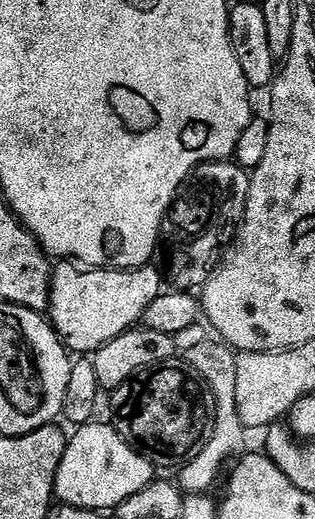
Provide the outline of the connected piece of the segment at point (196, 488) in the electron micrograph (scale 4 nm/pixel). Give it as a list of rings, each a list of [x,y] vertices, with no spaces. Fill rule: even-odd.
[[[212,339],[213,341],[199,341],[189,346],[185,351],[186,366],[202,381],[210,395],[213,410],[211,413],[210,430],[206,436],[205,444],[201,446],[200,452],[195,459],[178,470],[178,486],[192,496],[208,494],[213,483],[217,479],[219,471],[225,463],[234,460],[245,450],[245,436],[247,430],[239,419],[238,409],[235,407],[235,390],[237,366],[236,352],[224,342]]]

